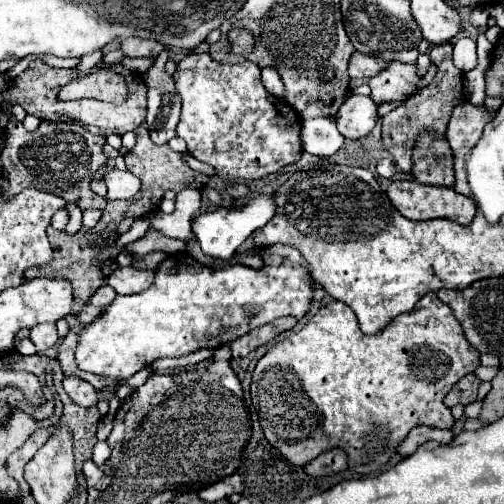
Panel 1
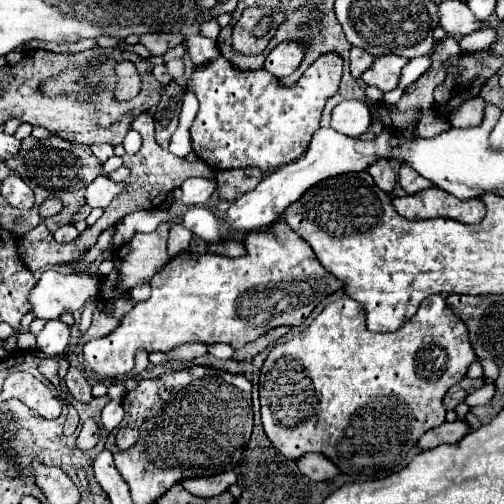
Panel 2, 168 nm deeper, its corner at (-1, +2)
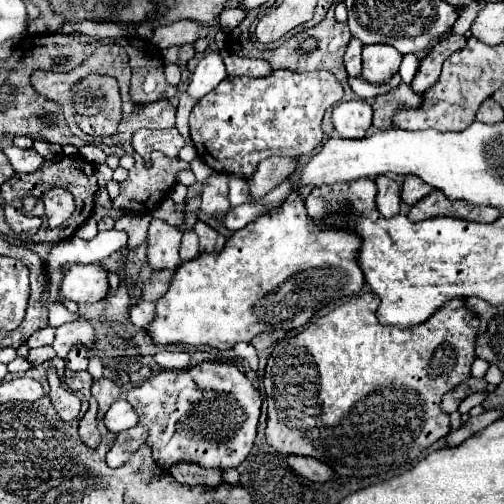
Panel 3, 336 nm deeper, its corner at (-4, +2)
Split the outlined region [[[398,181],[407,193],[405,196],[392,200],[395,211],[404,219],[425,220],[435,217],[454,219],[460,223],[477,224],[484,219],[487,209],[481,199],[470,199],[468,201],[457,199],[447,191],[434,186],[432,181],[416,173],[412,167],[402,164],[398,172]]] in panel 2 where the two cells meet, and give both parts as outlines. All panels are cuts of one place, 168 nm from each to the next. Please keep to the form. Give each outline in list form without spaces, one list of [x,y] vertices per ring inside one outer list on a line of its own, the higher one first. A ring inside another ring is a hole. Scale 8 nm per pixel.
[[[402,164],[398,172],[398,181],[401,183],[401,187],[405,190],[406,195],[412,195],[434,187],[434,183],[425,179],[425,177],[416,173],[412,167],[406,164]]]
[[[436,186],[412,195],[397,197],[392,203],[395,211],[409,220],[447,217],[460,223],[477,224],[484,219],[487,211],[479,198],[460,200]]]

